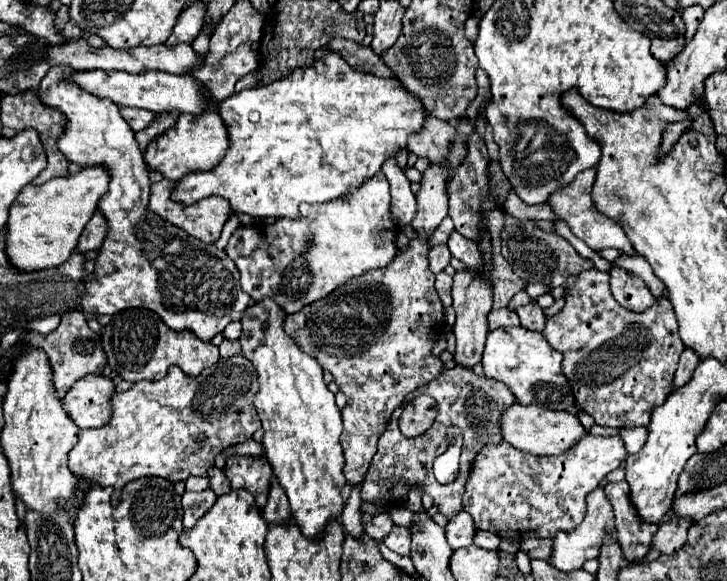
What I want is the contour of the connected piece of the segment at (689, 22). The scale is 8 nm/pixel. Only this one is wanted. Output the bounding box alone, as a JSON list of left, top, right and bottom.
[681,6,703,43]

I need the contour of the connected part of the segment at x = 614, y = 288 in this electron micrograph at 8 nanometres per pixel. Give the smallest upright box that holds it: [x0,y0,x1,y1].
[609,264,653,312]

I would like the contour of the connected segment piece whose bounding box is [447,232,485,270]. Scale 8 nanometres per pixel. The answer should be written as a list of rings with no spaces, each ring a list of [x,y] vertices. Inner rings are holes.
[[[453,232],[449,242],[447,242],[451,254],[461,260],[467,268],[471,270],[483,270],[485,262],[483,262],[483,252],[479,252],[479,246],[471,240],[467,240],[465,236],[461,236],[459,232]]]

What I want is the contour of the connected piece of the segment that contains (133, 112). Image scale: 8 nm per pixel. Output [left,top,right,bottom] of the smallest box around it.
[121,108,155,132]

